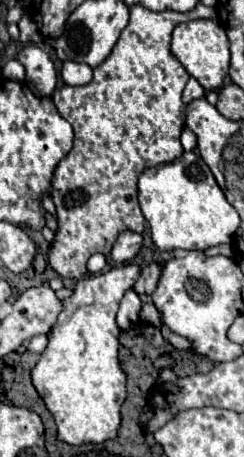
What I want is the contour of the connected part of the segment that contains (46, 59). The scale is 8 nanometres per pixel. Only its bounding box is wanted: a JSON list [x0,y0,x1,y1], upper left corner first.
[18,46,56,96]

